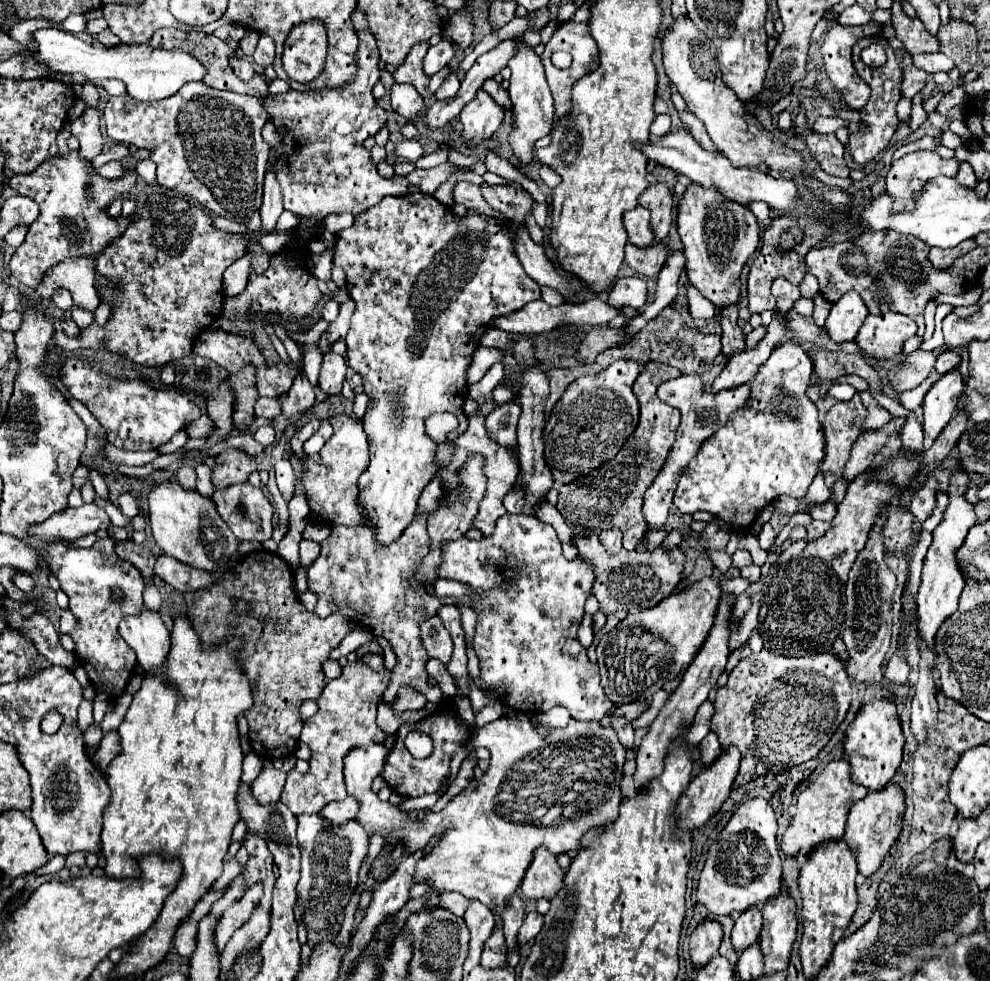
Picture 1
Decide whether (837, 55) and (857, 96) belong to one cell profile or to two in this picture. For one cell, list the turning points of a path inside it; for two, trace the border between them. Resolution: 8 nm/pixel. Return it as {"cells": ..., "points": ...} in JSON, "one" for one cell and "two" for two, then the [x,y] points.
{"cells":"one","points":[[846,75]]}

